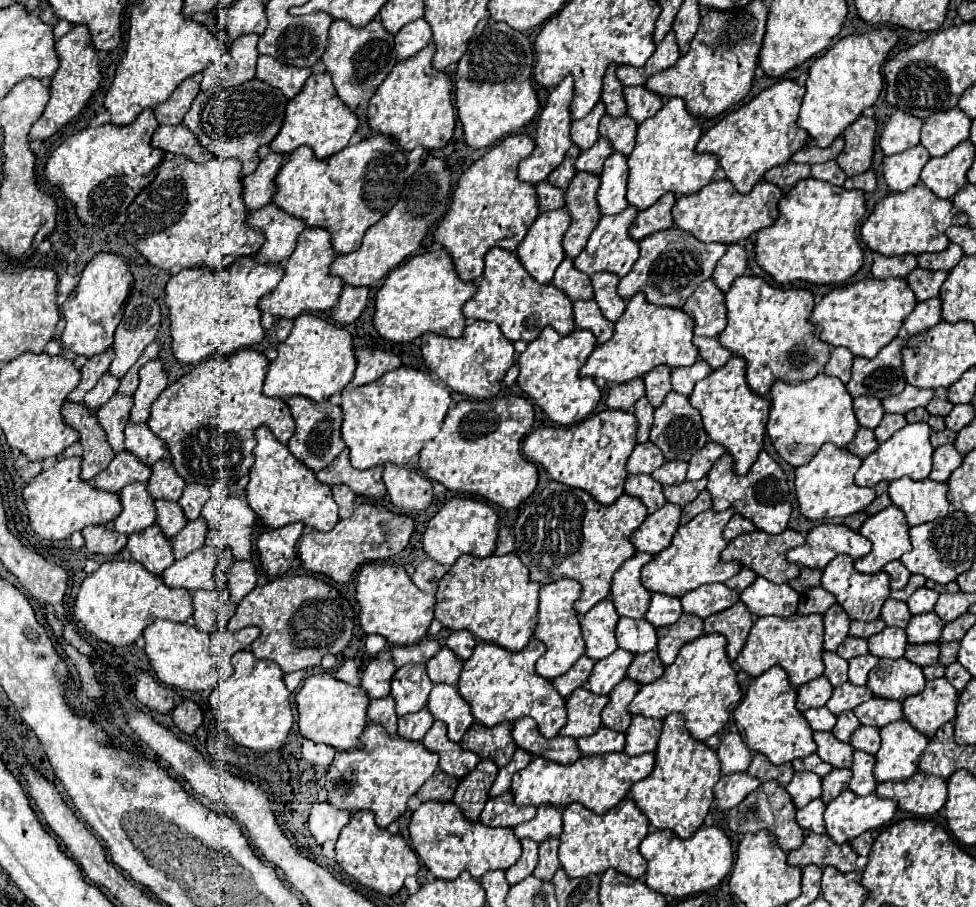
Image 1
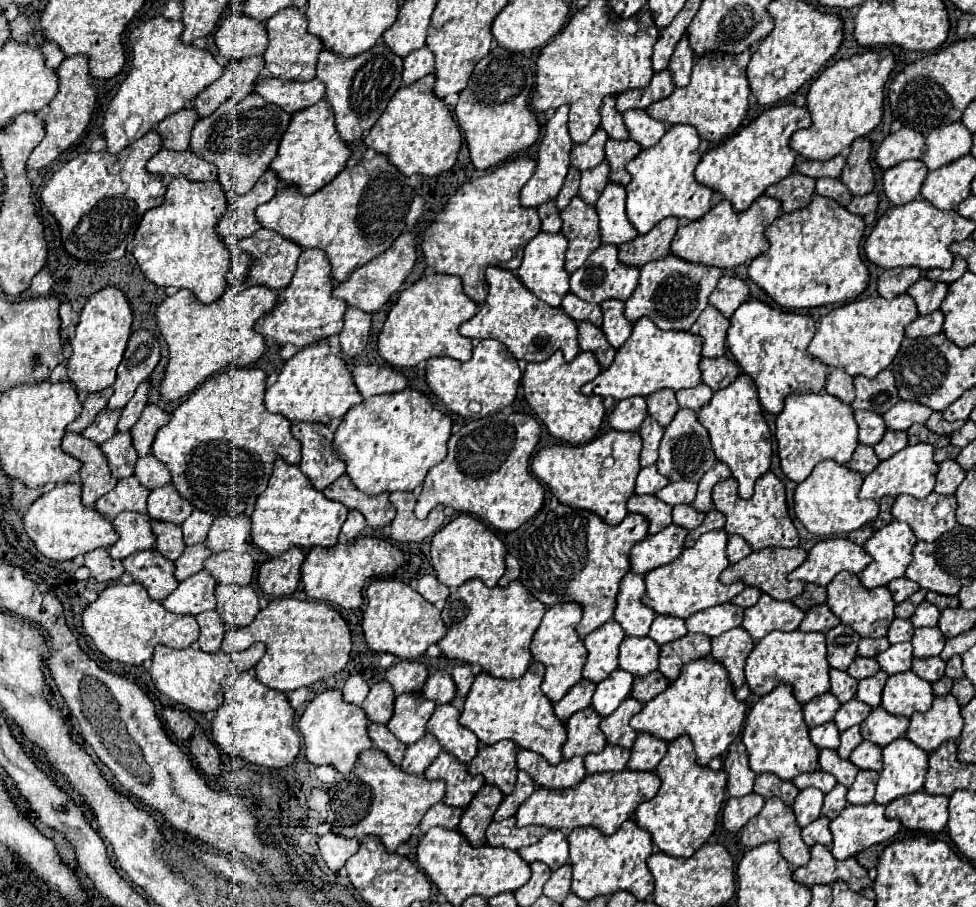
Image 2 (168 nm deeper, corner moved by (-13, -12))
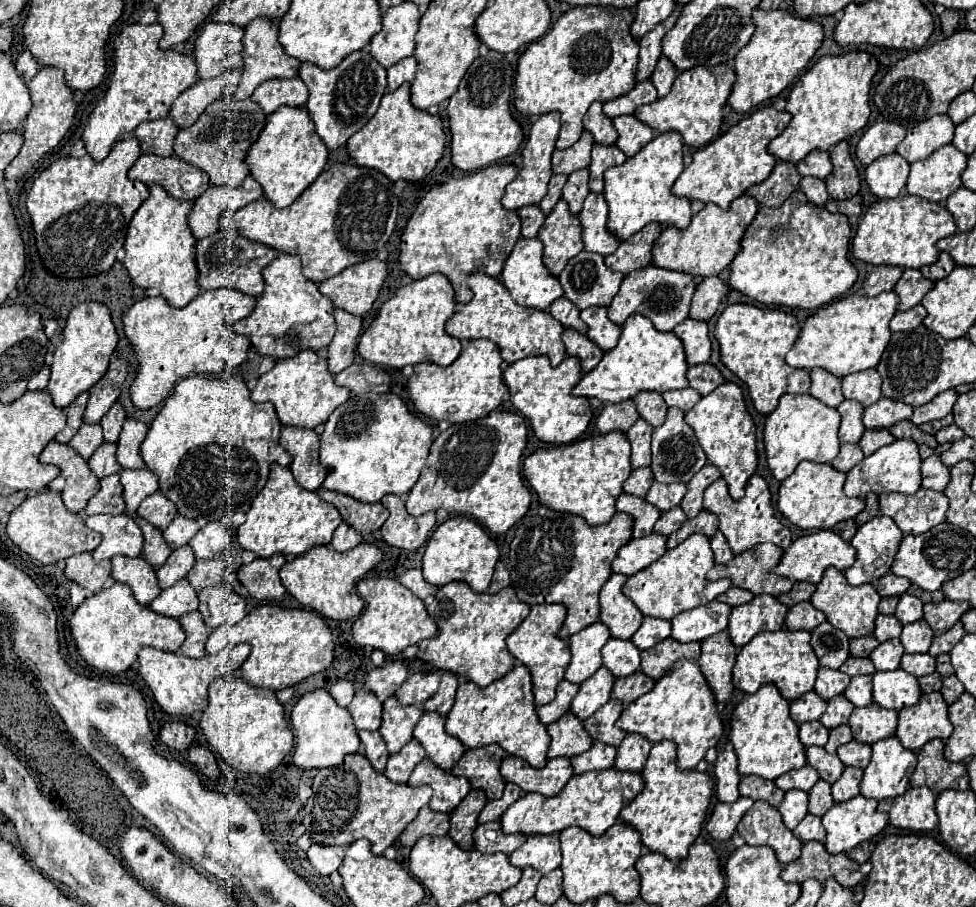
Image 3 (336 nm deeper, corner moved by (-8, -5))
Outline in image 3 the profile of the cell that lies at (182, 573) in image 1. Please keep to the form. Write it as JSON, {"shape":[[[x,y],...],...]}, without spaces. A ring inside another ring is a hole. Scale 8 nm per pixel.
{"shape":[[[186,579],[176,581],[172,587],[162,589],[162,593],[150,603],[150,609],[160,615],[182,617],[184,613],[198,609],[198,591]]]}

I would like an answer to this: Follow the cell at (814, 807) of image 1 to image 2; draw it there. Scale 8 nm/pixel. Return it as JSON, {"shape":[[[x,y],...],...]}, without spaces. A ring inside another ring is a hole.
{"shape":[[[825,816],[817,818],[815,822],[811,822],[809,826],[805,826],[801,830],[801,838],[807,846],[813,846],[813,844],[823,844],[823,846],[831,846],[831,832],[829,832],[829,820]]]}

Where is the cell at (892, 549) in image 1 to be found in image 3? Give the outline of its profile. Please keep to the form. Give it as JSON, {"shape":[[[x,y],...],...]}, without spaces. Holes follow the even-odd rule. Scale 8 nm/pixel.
{"shape":[[[878,515],[878,517],[870,519],[868,523],[864,523],[862,527],[858,527],[854,539],[850,541],[856,547],[856,561],[844,573],[848,583],[850,585],[862,585],[862,583],[874,583],[880,577],[884,577],[892,567],[892,561],[900,549],[902,537],[904,537],[904,533],[898,529],[896,521],[886,517],[886,515]]]}

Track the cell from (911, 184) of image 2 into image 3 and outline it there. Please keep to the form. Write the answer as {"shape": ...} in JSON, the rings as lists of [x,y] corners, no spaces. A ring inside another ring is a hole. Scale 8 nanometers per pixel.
{"shape":[[[890,153],[876,159],[870,167],[866,167],[866,183],[870,191],[880,199],[894,199],[904,193],[906,181],[910,173],[910,163],[898,155]]]}

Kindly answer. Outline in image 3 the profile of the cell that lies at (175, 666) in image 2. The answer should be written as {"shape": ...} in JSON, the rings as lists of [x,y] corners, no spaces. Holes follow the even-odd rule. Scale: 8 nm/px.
{"shape":[[[240,643],[236,647],[226,647],[214,655],[208,653],[202,659],[186,657],[180,651],[164,653],[154,647],[144,647],[138,653],[138,661],[140,661],[140,675],[146,681],[146,685],[150,687],[150,691],[154,693],[154,699],[158,701],[158,705],[166,713],[170,713],[174,717],[182,717],[182,715],[192,715],[194,711],[204,711],[206,701],[208,701],[210,683],[218,677],[228,677],[230,673],[240,669],[242,663],[246,661],[248,653],[250,653],[250,645],[246,645],[246,643]]]}

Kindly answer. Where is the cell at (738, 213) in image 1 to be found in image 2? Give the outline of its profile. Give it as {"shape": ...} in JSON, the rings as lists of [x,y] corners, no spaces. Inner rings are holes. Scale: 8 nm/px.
{"shape":[[[759,196],[741,214],[733,212],[731,204],[727,204],[727,200],[721,200],[701,220],[691,222],[691,224],[683,224],[681,228],[677,228],[677,234],[671,240],[671,254],[681,258],[681,260],[687,260],[687,262],[715,266],[715,268],[721,268],[721,270],[735,268],[739,264],[745,264],[745,262],[761,256],[767,250],[765,228],[779,214],[781,214],[779,202],[771,200],[767,196]]]}

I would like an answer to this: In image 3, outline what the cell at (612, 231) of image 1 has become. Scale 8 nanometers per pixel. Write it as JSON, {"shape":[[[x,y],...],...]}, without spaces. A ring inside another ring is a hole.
{"shape":[[[580,251],[564,271],[558,275],[564,297],[568,297],[578,309],[592,305],[610,305],[624,279],[622,273],[606,267],[604,257],[598,253]]]}

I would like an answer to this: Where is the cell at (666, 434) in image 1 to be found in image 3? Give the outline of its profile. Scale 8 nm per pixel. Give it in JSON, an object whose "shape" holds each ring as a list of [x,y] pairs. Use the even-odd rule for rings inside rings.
{"shape":[[[670,407],[664,425],[656,427],[652,433],[652,471],[656,481],[660,483],[688,483],[702,467],[706,465],[706,453],[698,445],[698,439],[694,435],[694,429],[686,425],[684,411]]]}

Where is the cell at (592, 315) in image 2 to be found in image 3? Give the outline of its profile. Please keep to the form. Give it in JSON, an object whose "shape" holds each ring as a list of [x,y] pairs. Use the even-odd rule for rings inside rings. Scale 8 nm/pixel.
{"shape":[[[560,297],[558,301],[554,301],[554,305],[550,305],[550,313],[564,327],[572,327],[580,333],[586,333],[586,325],[582,325],[582,319],[580,319],[580,309],[574,309],[574,305],[570,305],[570,301],[566,301],[566,297]]]}

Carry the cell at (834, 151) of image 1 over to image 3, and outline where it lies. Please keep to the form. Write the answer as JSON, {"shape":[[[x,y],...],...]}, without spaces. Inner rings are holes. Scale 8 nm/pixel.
{"shape":[[[820,149],[808,153],[802,161],[796,163],[796,167],[802,175],[812,175],[812,177],[820,177],[820,179],[826,179],[832,173],[830,155]]]}

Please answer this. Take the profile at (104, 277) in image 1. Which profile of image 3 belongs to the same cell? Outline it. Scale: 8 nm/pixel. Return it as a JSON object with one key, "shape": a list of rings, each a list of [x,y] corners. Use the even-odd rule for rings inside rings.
{"shape":[[[86,301],[70,311],[64,327],[64,339],[58,345],[54,359],[50,363],[52,373],[50,383],[46,387],[56,407],[68,407],[80,393],[88,391],[102,379],[110,363],[110,355],[116,349],[116,343],[118,343],[116,327],[110,317],[110,309],[104,303]]]}

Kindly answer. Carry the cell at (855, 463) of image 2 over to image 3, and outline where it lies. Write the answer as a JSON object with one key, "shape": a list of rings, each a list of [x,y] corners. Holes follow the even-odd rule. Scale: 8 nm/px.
{"shape":[[[842,443],[838,457],[830,463],[834,469],[848,473],[854,465],[858,465],[864,459],[864,453],[858,443]]]}

